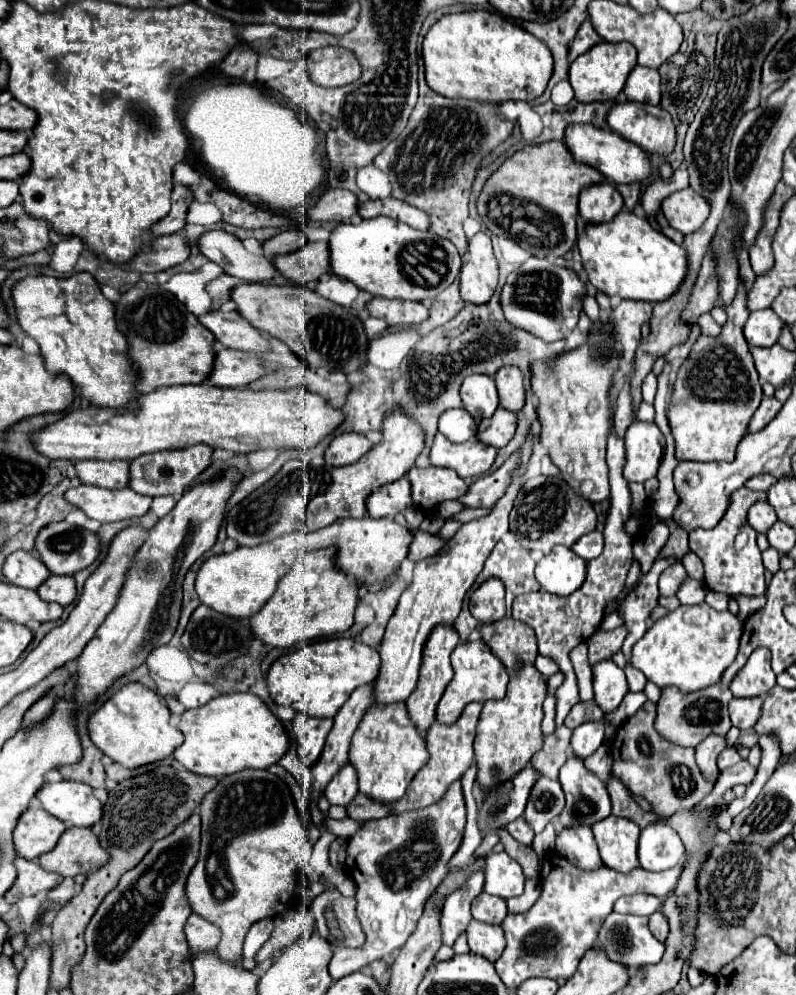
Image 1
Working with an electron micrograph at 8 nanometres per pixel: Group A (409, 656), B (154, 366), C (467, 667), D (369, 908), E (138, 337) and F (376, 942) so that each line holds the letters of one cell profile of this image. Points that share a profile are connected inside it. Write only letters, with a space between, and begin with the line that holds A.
A
B E
C
D F

